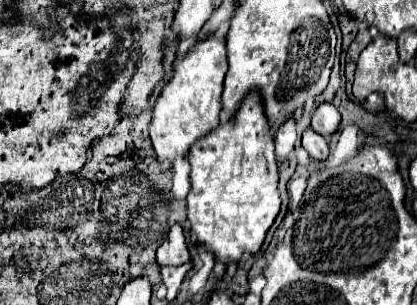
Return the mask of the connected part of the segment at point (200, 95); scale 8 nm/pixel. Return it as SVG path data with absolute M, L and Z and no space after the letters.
M211 33L207 39L195 43L189 49L187 57L179 63L175 75L167 79L153 109L149 135L159 163L171 165L177 157L185 157L195 141L199 141L219 125L221 89L225 73L225 41L221 37Z

